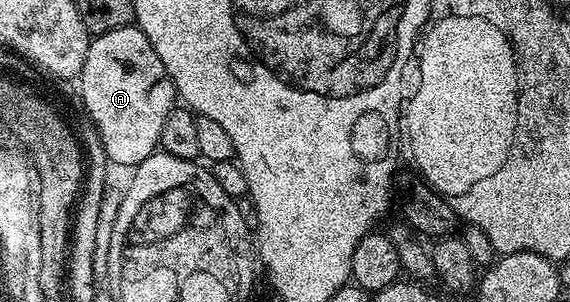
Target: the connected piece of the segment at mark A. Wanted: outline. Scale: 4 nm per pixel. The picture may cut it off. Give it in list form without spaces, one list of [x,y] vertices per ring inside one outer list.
[[[132,24],[113,32],[94,35],[87,43],[85,64],[78,76],[77,85],[81,106],[99,133],[108,163],[115,165],[116,162],[119,166],[134,168],[159,150],[161,127],[165,124],[165,116],[176,109],[177,95],[175,85],[165,72],[165,64],[161,64],[157,52],[153,52],[153,44],[149,44],[145,32],[141,32],[138,26]]]

